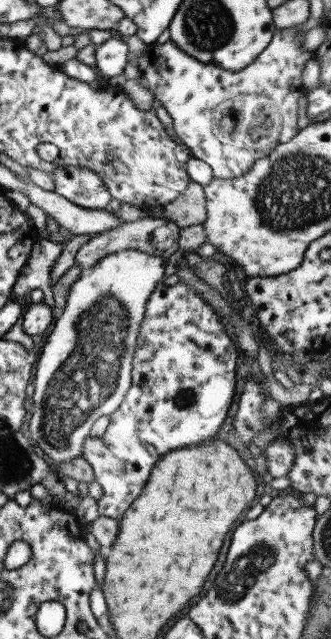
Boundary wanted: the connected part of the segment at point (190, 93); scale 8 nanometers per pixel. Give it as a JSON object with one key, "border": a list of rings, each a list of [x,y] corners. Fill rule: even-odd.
{"border":[[[294,25],[294,27],[288,27],[288,29],[275,29],[272,34],[271,40],[268,45],[262,50],[244,69],[240,71],[228,71],[222,69],[221,67],[216,67],[207,63],[200,63],[197,59],[192,58],[190,55],[186,55],[183,51],[180,51],[172,41],[166,41],[162,44],[150,43],[147,48],[144,49],[139,54],[127,51],[128,55],[132,55],[133,62],[136,64],[136,68],[140,73],[142,73],[143,78],[146,81],[146,87],[150,88],[154,92],[154,97],[156,100],[160,101],[161,107],[167,111],[170,119],[172,120],[172,129],[174,130],[174,135],[180,139],[180,141],[188,146],[190,150],[190,156],[195,157],[199,161],[206,163],[210,170],[212,171],[213,178],[216,179],[233,179],[239,177],[250,170],[250,167],[257,161],[269,155],[274,148],[281,143],[286,143],[290,138],[296,135],[299,130],[298,125],[298,97],[302,95],[305,91],[301,83],[300,75],[302,73],[302,68],[304,63],[308,59],[313,58],[314,52],[305,52],[302,50],[302,40],[304,39],[304,32],[299,33],[300,25]],[[228,113],[230,118],[234,120],[234,129],[230,133],[222,133],[218,129],[218,119]]]}

